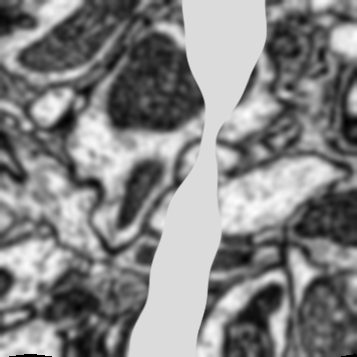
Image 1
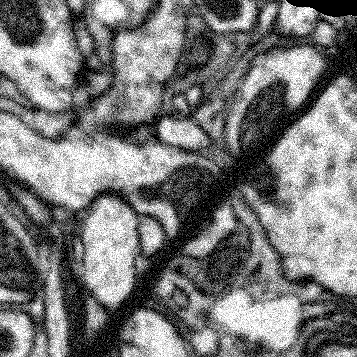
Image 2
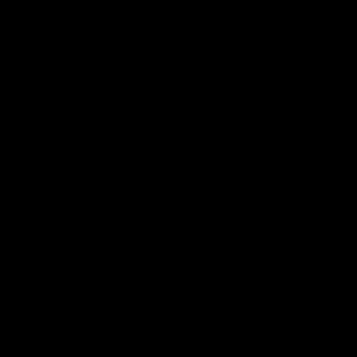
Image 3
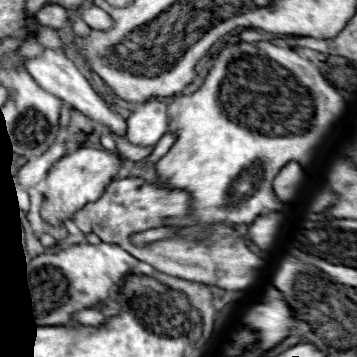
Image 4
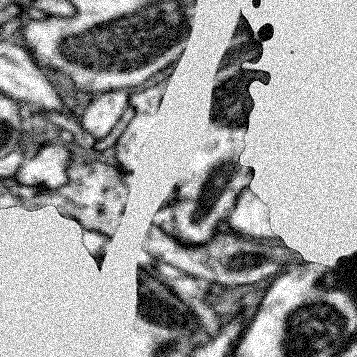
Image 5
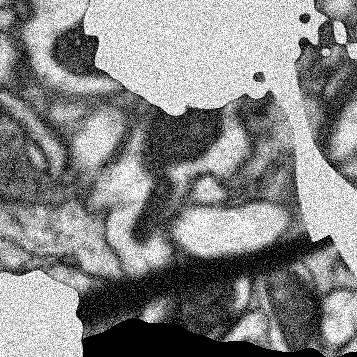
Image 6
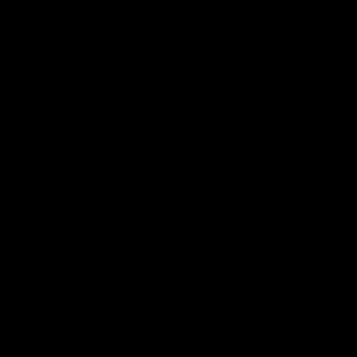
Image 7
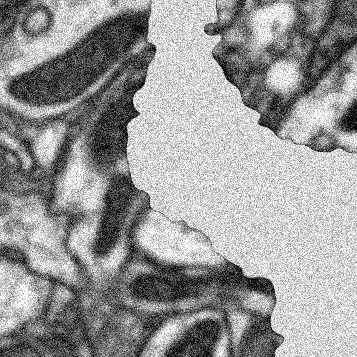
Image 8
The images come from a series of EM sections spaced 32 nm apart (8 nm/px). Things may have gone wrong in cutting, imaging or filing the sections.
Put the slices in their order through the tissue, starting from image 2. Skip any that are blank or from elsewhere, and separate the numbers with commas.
2, 6, 8, 1, 5, 4

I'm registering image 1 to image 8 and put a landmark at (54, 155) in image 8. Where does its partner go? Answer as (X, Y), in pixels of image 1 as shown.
(57, 121)

